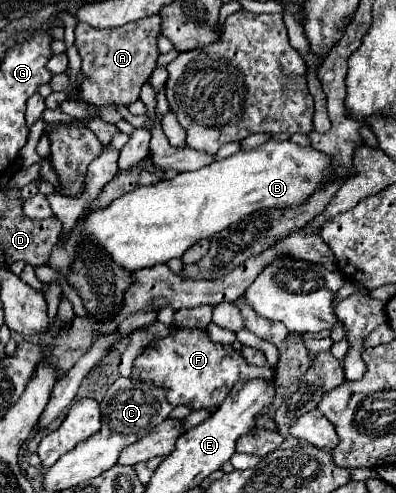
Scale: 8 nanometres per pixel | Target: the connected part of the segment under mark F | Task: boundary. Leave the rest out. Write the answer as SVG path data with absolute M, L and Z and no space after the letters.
M185 327L157 341L153 347L143 349L143 353L133 363L131 379L151 381L157 387L165 389L167 401L173 407L187 405L189 409L205 409L215 413L237 381L251 381L251 379L273 381L275 379L273 375L275 371L269 365L261 367L249 365L241 355L241 351L233 349L233 345L213 343L207 331Z

